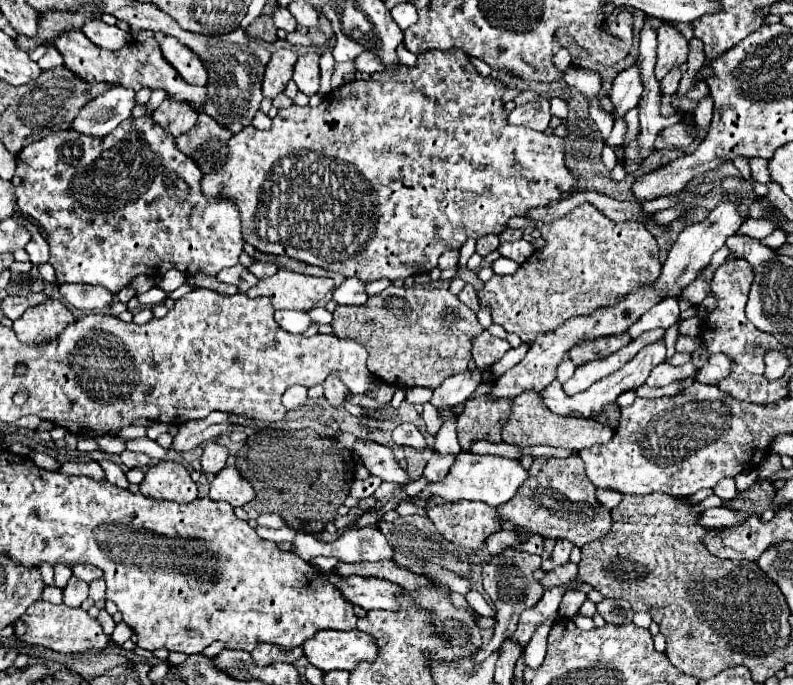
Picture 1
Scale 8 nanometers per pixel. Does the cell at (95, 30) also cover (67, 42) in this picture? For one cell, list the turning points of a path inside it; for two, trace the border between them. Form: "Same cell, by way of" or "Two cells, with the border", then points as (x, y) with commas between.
Two cells, with the border (82, 30), (94, 45), (108, 51), (120, 50), (124, 45), (134, 41)

